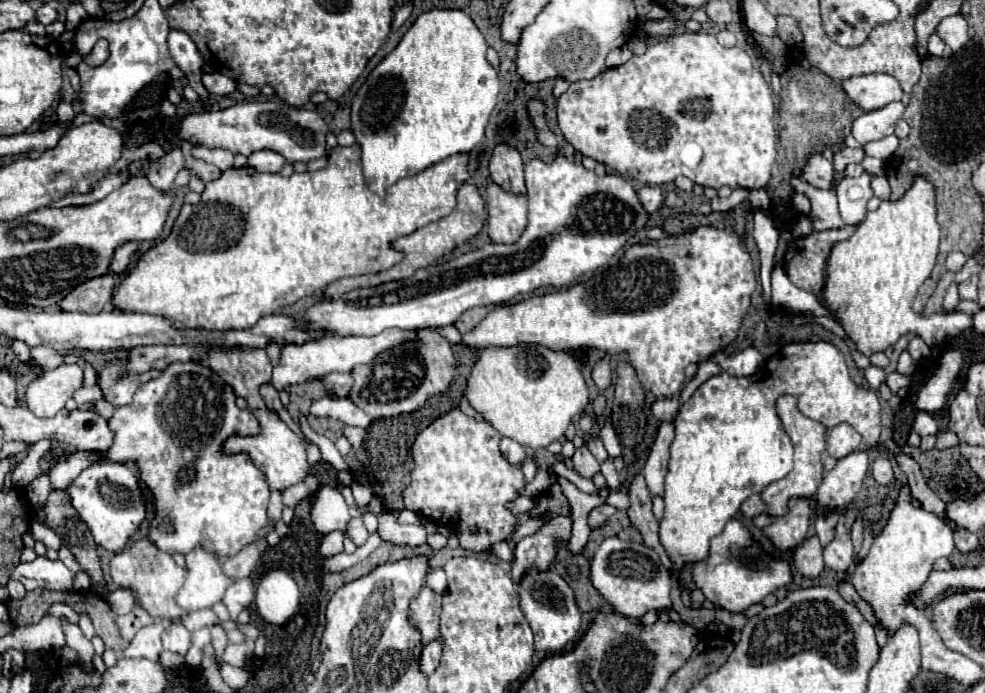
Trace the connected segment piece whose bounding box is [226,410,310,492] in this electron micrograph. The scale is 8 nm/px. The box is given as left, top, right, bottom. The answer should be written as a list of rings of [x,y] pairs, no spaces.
[[[256,410],[254,412],[258,422],[260,422],[260,428],[262,428],[262,434],[260,436],[248,436],[248,438],[240,438],[240,436],[232,436],[228,442],[226,442],[226,452],[242,452],[246,450],[254,462],[258,466],[262,466],[264,474],[266,474],[266,480],[270,484],[270,488],[276,488],[276,490],[286,490],[288,486],[292,484],[298,484],[302,482],[306,476],[310,476],[310,462],[308,462],[308,456],[306,456],[306,450],[300,442],[300,438],[272,412],[264,412],[264,410]]]

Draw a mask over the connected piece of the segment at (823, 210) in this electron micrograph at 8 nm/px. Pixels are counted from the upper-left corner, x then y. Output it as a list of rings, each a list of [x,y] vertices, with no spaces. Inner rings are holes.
[[[790,178],[790,186],[796,192],[802,192],[810,198],[812,202],[812,212],[810,212],[810,220],[814,222],[814,230],[838,230],[844,228],[844,220],[840,218],[838,212],[838,200],[836,200],[836,192],[834,190],[818,190],[812,188],[806,180],[802,178]]]

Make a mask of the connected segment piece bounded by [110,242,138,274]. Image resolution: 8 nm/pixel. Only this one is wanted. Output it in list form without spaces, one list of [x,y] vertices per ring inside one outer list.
[[[126,242],[124,246],[118,246],[118,248],[116,248],[116,254],[112,256],[112,266],[110,266],[110,270],[116,272],[116,274],[124,272],[124,268],[128,266],[130,256],[136,252],[136,248],[138,248],[136,242]]]

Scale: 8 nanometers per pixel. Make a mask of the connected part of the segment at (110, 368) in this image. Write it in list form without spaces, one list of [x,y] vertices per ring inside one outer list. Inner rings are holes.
[[[110,360],[102,366],[98,372],[98,386],[102,388],[104,398],[112,406],[124,406],[132,402],[132,394],[136,388],[152,378],[158,378],[162,372],[160,370],[148,370],[144,374],[128,374],[126,370],[126,360]]]

